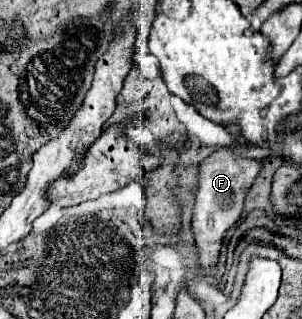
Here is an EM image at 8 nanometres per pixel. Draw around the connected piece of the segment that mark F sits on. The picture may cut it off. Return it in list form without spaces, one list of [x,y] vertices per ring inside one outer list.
[[[219,147],[213,155],[199,165],[199,187],[197,187],[197,203],[193,209],[193,235],[199,247],[199,265],[205,273],[211,273],[211,265],[217,263],[217,255],[221,249],[221,239],[225,231],[241,217],[243,199],[249,191],[253,179],[257,177],[261,167],[261,159],[249,159],[235,153],[231,147]]]

